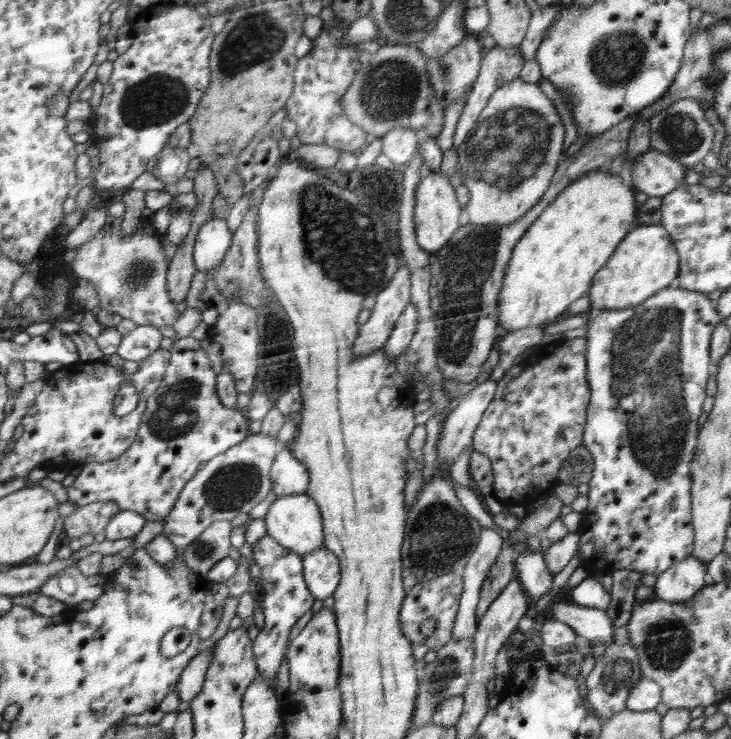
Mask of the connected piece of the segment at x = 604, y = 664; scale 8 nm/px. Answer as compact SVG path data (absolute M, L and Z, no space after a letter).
M630 643L607 645L604 653L586 677L587 703L594 708L598 716L601 716L600 718L604 720L610 718L627 709L626 699L629 692L643 677L636 649Z

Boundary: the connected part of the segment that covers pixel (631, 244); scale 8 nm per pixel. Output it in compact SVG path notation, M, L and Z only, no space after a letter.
M661 224L634 227L634 234L622 242L618 254L610 258L610 266L594 279L594 290L589 290L591 308L594 310L626 309L640 305L647 298L665 289L680 274L681 256L669 231Z

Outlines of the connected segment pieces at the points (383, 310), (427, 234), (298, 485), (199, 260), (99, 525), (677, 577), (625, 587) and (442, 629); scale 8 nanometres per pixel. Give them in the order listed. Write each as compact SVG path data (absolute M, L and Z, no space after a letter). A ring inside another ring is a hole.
M404 265L393 274L386 288L373 297L371 315L361 324L356 344L353 345L353 353L358 358L374 354L389 340L390 333L396 328L401 314L410 305L410 289L410 269Z
M430 170L417 186L414 203L416 242L431 256L440 252L446 244L449 244L452 236L460 228L458 216L462 212L460 210L462 203L457 201L457 194L454 194L454 189L441 172L435 173Z
M285 448L273 466L273 488L276 497L302 494L309 488L309 470Z
M222 214L214 215L198 231L193 246L193 260L196 270L212 270L224 261L233 244L232 234L222 220Z
M98 502L81 507L65 520L61 541L70 543L86 534L95 536L105 532L110 522L121 512L116 502Z
M685 558L657 576L654 597L668 603L690 601L709 582L708 563L700 558Z
M614 570L611 575L613 579L612 604L605 611L616 629L629 623L632 611L638 603L634 595L642 586L642 573L635 570Z
M448 573L442 576L417 582L406 595L404 605L401 608L401 629L405 637L410 639L413 646L429 646L433 650L443 647L451 640L451 630L454 624L457 610L459 609L460 598L463 592L463 578L457 573ZM429 618L435 618L435 631L430 636L421 633L420 625Z

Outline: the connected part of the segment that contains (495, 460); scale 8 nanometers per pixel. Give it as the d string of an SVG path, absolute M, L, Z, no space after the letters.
M583 337L564 340L556 352L547 355L534 366L513 365L497 382L494 398L483 412L479 425L473 434L472 448L488 456L494 473L493 488L495 497L509 509L512 506L528 508L542 500L558 482L558 470L577 446L582 444L584 424L588 420L591 392L586 380L587 340Z

